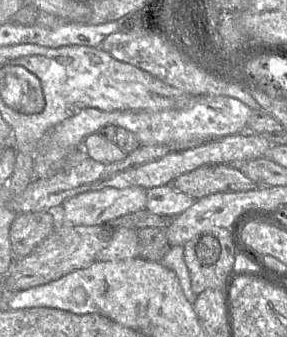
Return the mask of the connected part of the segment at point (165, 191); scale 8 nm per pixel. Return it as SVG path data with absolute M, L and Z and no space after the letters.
M171 185L147 190L145 209L151 213L166 217L176 217L185 212L198 199L174 189Z

